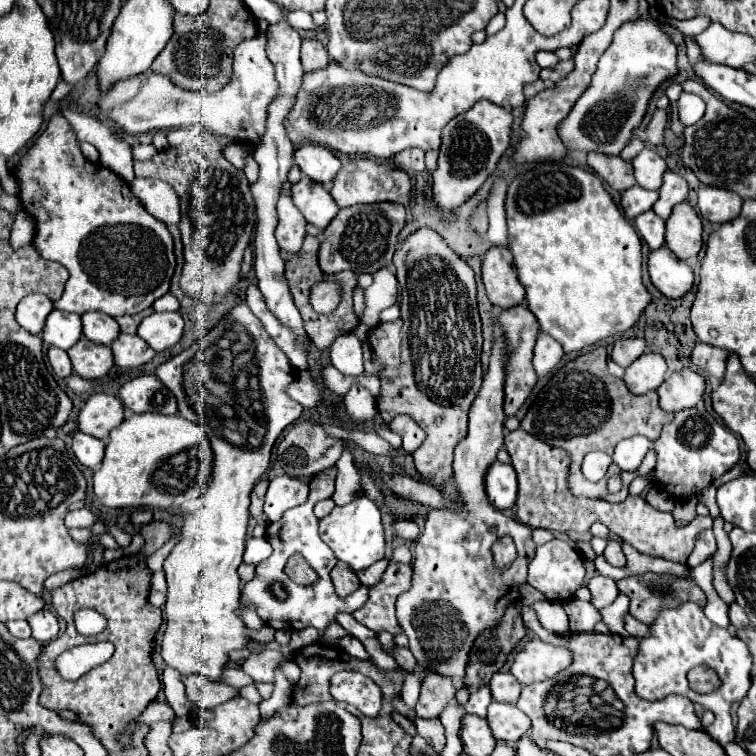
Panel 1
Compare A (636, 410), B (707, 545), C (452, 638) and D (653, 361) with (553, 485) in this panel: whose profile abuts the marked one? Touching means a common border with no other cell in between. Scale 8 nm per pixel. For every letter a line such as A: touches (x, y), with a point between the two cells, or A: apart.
A: touches (569, 469)
B: touches (695, 542)
C: touches (520, 521)
D: apart

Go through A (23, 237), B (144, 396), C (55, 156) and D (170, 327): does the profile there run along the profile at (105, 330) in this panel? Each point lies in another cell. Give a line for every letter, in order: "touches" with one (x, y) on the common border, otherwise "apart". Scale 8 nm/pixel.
A: apart
B: apart
C: touches (100, 311)
D: apart

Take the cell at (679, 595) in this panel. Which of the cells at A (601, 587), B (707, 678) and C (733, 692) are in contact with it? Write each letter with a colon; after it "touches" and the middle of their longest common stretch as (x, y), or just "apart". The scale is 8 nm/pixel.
A: touches (618, 587)
B: apart
C: touches (676, 607)

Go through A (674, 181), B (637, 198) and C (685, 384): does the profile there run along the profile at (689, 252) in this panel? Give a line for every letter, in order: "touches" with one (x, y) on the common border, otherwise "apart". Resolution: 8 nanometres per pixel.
A: touches (674, 207)
B: apart
C: apart

